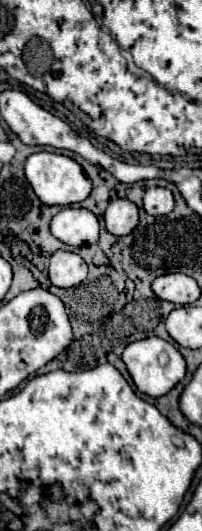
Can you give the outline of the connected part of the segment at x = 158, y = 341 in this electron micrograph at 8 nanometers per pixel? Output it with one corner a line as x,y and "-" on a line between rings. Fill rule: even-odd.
144,338
144,340
128,344
122,352
122,360
124,360
136,388
142,394
148,394
152,398
168,394
176,386
176,382
180,382
186,374
186,362
184,362
182,354
162,338

